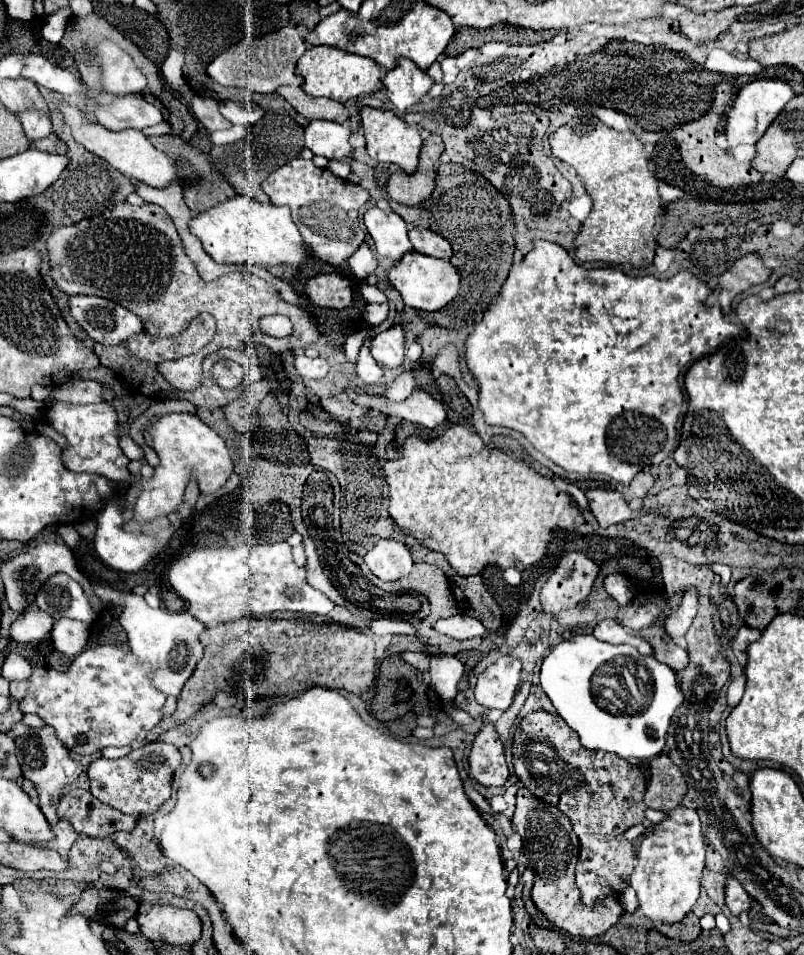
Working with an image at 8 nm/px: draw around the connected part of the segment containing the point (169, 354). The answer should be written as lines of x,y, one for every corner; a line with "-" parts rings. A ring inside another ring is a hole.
209,313
197,315
189,327
177,337
155,339
147,333
139,333
127,341
127,349
141,361
161,363
167,359
179,359
201,351
215,335
215,319

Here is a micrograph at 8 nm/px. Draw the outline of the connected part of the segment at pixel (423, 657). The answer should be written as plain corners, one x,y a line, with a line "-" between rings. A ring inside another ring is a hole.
403,651
401,657
403,657
407,663
415,665
415,667
423,673
423,681
429,687
431,684
429,673
431,655
427,655
427,653
411,653
411,651

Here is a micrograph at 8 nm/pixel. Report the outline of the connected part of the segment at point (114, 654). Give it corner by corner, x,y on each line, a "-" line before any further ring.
99,645
85,649
63,673
55,669
37,667
33,669
33,675
29,679
11,681
11,697
19,703
19,709
23,713
35,713
47,725
51,725
57,731
61,743
69,751
75,751
79,755
91,755
109,745
143,745
147,733
161,721
161,707
165,703
165,695
151,685
147,669
137,661
137,657
133,653
125,653
115,645

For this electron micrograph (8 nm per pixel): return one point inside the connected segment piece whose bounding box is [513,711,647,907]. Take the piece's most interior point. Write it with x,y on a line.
602,794

